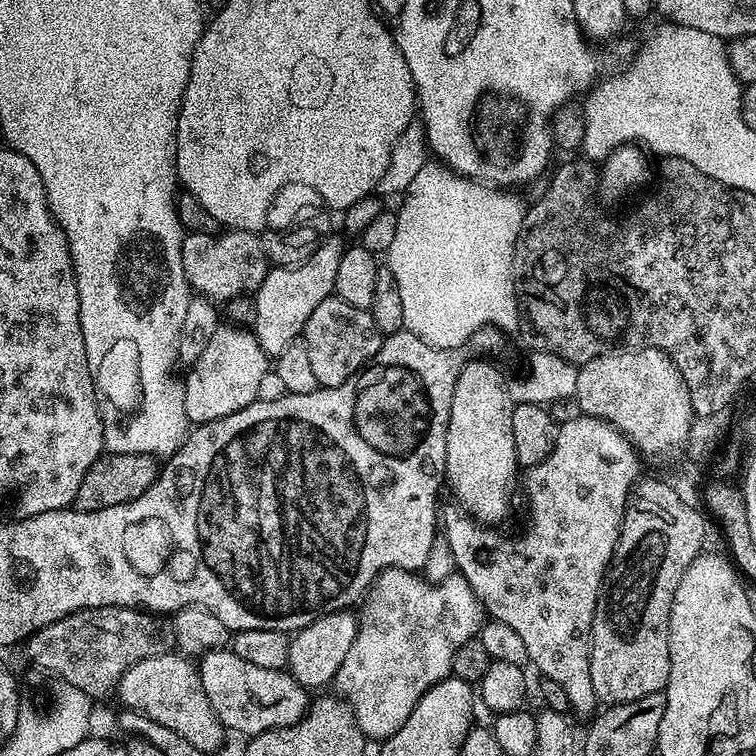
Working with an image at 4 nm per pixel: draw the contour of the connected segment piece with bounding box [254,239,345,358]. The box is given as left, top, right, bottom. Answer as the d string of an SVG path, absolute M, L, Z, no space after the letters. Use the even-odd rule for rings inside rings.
M325 239L316 245L314 254L306 262L302 262L293 268L273 267L266 274L262 286L254 293L254 303L257 310L257 322L254 327L258 342L262 350L270 358L278 358L303 333L306 322L310 314L314 314L314 309L318 307L318 302L322 302L328 296L333 295L336 291L336 279L338 278L338 262L342 262L342 254L345 245L339 244L336 240Z

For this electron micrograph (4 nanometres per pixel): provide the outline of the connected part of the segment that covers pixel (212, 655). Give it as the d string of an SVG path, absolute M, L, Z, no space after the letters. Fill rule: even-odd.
M230 650L205 652L199 657L198 667L202 690L206 690L206 698L210 698L214 714L229 733L241 732L244 738L251 738L275 728L289 728L297 724L308 711L309 689L303 688L288 670L262 670L262 666L254 666L254 662L246 662Z

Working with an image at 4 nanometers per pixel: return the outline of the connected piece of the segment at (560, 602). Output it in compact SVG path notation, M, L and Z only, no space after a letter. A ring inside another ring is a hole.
M576 414L573 420L568 420L565 424L561 423L556 429L556 441L552 444L550 454L534 467L527 469L522 476L522 488L528 495L528 524L529 528L521 536L503 536L500 532L495 532L495 527L481 523L473 519L467 512L459 507L443 509L442 512L442 535L449 542L449 548L452 551L454 562L456 563L455 571L466 578L466 582L474 590L474 594L480 600L480 605L484 607L485 613L491 619L498 622L506 622L506 626L511 626L518 630L523 644L526 646L531 667L536 667L543 679L558 682L562 690L566 690L566 698L570 698L570 709L573 713L577 712L580 716L591 717L597 711L598 701L594 694L594 682L590 678L590 658L592 657L592 623L596 613L596 603L600 597L600 588L604 584L604 574L608 570L608 565L612 562L612 555L616 549L616 543L620 537L620 527L624 521L624 508L628 504L628 494L632 491L632 485L638 479L636 473L636 460L638 453L628 440L610 424L594 418Z

